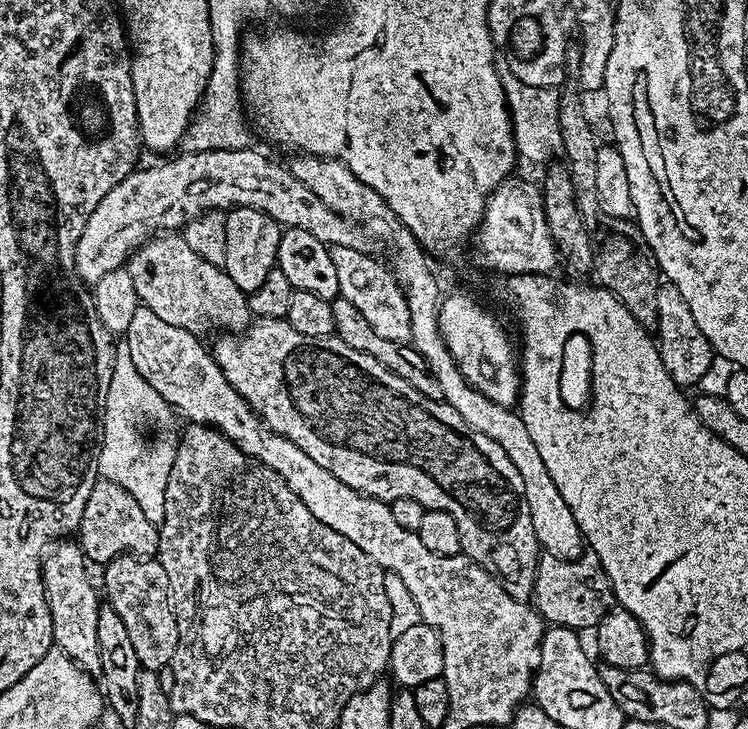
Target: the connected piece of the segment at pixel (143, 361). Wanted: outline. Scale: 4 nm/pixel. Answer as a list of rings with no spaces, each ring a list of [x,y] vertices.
[[[137,306],[134,318],[130,318],[130,326],[126,333],[126,343],[130,350],[130,358],[134,358],[134,366],[138,366],[138,374],[162,394],[162,398],[171,404],[177,413],[180,412],[195,424],[211,425],[230,439],[248,456],[260,461],[283,478],[290,490],[298,495],[306,507],[318,518],[345,536],[353,549],[356,548],[369,561],[378,563],[389,573],[397,572],[400,576],[408,576],[412,572],[412,552],[425,551],[417,533],[398,526],[391,507],[372,496],[363,495],[350,486],[343,484],[334,474],[318,466],[306,450],[294,446],[285,436],[273,432],[260,415],[251,408],[226,382],[222,370],[207,347],[200,345],[201,337],[185,328],[170,326],[170,322],[162,322],[158,314],[149,308]]]

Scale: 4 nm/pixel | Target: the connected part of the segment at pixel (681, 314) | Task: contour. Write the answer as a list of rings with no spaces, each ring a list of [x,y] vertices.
[[[664,282],[658,290],[658,322],[654,329],[654,339],[660,349],[662,366],[666,366],[666,374],[674,378],[676,385],[688,390],[703,381],[710,370],[714,349],[712,344],[698,330],[698,322],[694,322],[694,314],[690,314],[690,306],[686,306],[686,298],[682,298],[678,286]]]

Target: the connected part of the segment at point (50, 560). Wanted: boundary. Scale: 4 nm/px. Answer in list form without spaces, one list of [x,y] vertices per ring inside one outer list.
[[[60,542],[45,555],[42,565],[44,573],[44,597],[48,599],[48,619],[55,647],[63,649],[85,672],[99,673],[98,654],[98,610],[101,601],[96,600],[98,588],[88,577],[88,564],[84,549],[76,542]]]

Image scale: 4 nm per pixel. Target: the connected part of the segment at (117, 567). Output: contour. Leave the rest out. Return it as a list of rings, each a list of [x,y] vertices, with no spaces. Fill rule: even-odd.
[[[121,554],[118,556],[112,557],[111,560],[107,561],[103,565],[104,568],[104,588],[102,584],[102,592],[106,595],[107,603],[112,605],[112,609],[119,614],[124,622],[126,622],[126,626],[132,632],[132,641],[134,642],[134,646],[138,651],[138,662],[140,663],[141,669],[150,671],[150,672],[160,672],[161,670],[167,669],[171,662],[171,656],[174,654],[174,650],[176,645],[178,645],[179,634],[182,631],[182,624],[175,620],[174,610],[172,609],[171,602],[171,590],[168,588],[168,580],[166,576],[166,572],[163,570],[162,565],[160,565],[159,561],[156,558],[137,558],[131,554]]]

